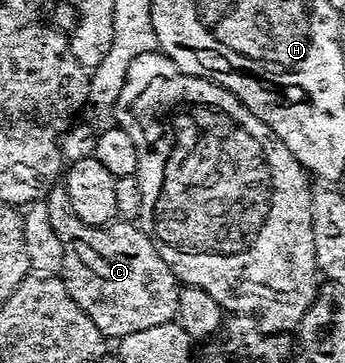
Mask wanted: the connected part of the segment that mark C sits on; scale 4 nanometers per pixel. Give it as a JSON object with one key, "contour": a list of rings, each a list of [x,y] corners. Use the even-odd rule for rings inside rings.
{"contour":[[[54,185],[47,195],[47,205],[51,216],[51,226],[63,244],[63,264],[61,274],[67,292],[91,320],[95,320],[95,328],[105,334],[106,339],[120,340],[123,336],[131,336],[131,332],[139,332],[142,328],[155,328],[155,324],[167,324],[177,316],[179,292],[181,286],[171,268],[159,256],[155,244],[141,231],[140,225],[122,220],[114,220],[108,226],[88,226],[73,215],[69,206],[69,197],[64,185]]]}

